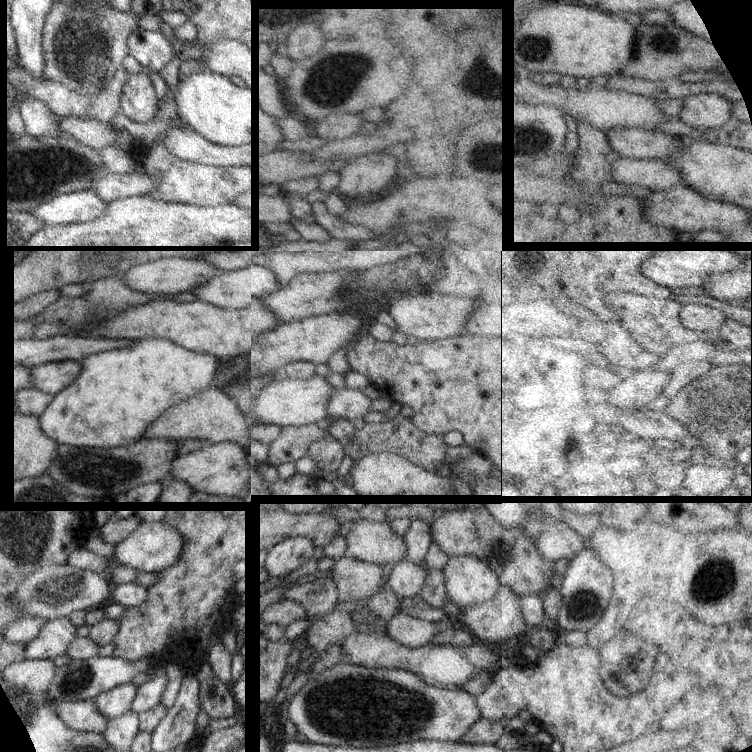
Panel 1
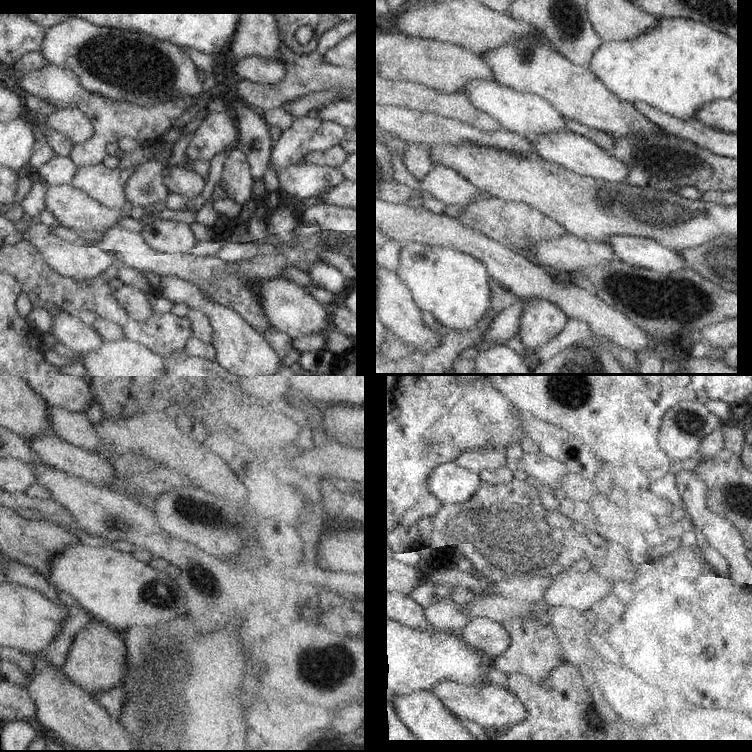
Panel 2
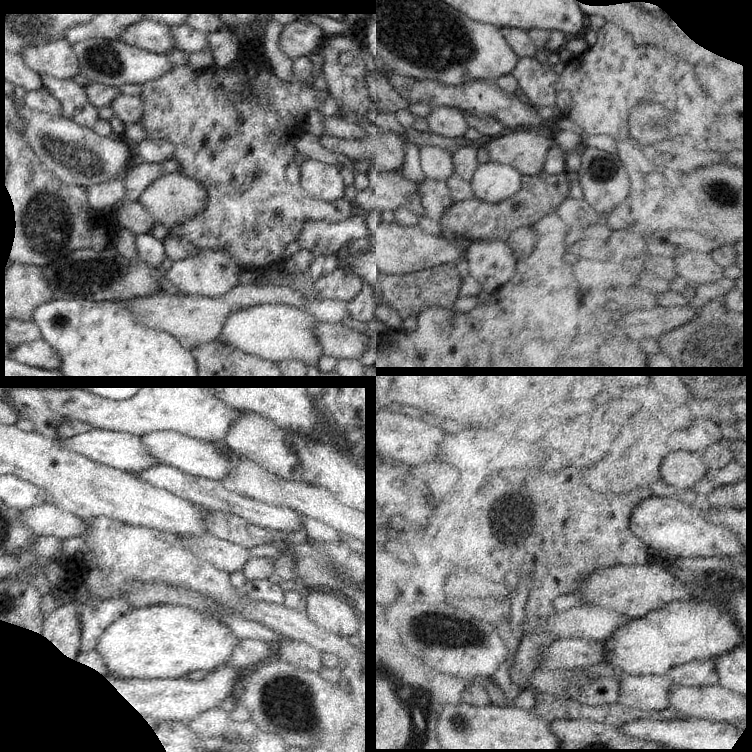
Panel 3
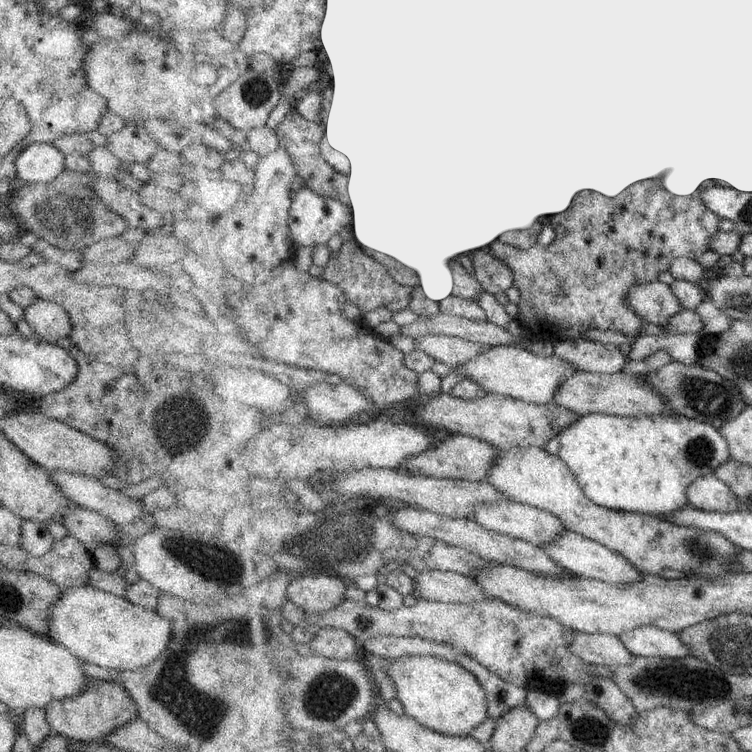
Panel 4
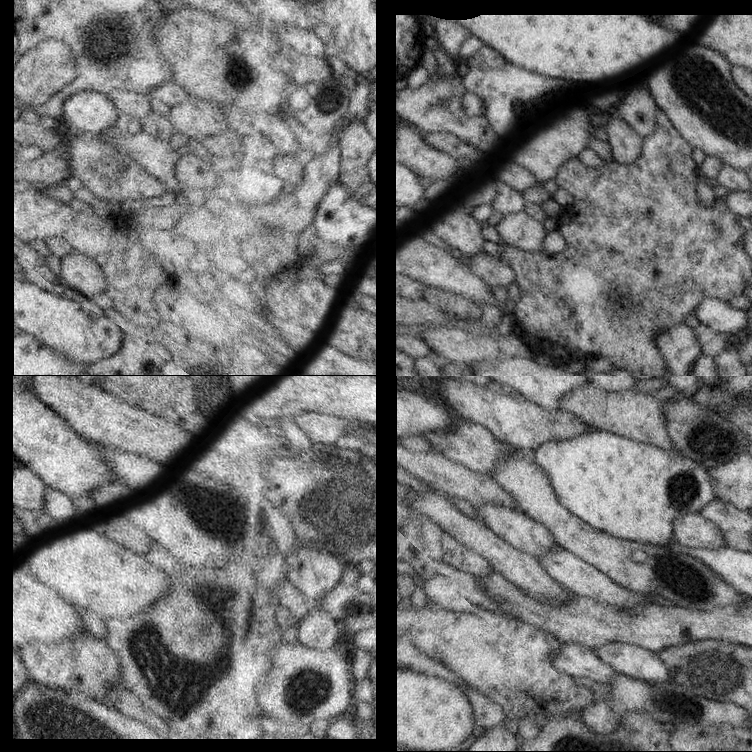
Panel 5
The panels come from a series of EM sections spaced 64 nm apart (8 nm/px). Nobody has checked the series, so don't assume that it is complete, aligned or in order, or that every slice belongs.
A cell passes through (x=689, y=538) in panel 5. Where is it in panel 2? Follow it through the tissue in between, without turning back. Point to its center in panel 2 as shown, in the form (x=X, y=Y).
(x=728, y=115)

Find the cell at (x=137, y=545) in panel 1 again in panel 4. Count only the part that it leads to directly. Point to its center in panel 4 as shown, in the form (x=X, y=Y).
(x=657, y=302)

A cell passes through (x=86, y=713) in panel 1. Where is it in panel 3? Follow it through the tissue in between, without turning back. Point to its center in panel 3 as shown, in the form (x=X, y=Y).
(x=108, y=24)

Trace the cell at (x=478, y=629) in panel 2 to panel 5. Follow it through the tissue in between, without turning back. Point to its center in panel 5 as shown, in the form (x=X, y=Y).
(x=78, y=271)

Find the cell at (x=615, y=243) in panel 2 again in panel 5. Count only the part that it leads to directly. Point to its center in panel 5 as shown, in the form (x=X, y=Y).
(x=628, y=659)

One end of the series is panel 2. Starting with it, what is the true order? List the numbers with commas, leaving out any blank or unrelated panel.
2, 1, 3, 4, 5

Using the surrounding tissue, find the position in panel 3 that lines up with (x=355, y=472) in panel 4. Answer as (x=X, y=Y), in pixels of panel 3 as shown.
(x=333, y=500)

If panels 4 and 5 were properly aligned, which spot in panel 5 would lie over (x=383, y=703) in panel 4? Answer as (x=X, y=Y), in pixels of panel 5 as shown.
(x=351, y=701)

